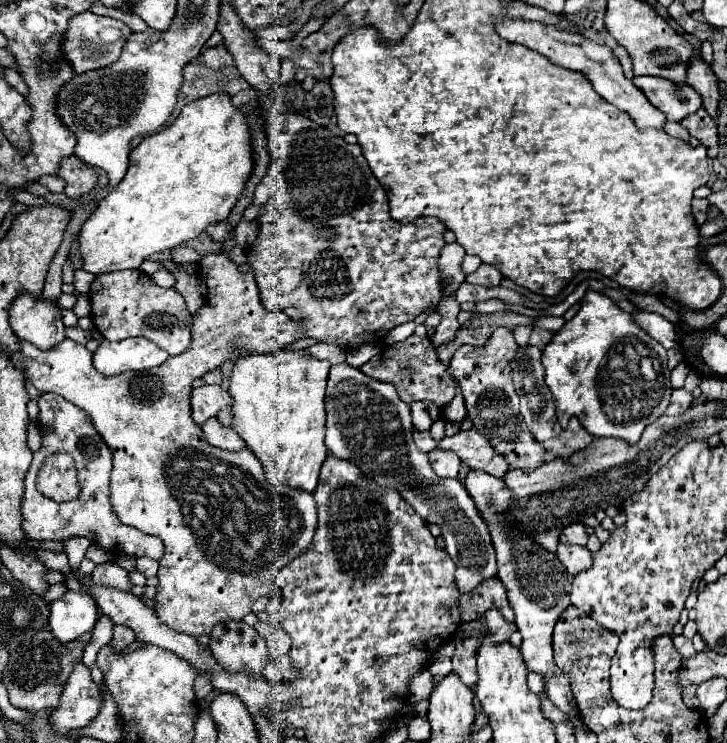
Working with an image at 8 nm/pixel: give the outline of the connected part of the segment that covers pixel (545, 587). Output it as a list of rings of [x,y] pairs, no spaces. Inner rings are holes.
[[[470,470],[470,474],[464,480],[464,486],[468,494],[474,498],[478,512],[482,514],[482,518],[486,520],[490,528],[492,544],[496,548],[498,576],[508,590],[508,600],[516,614],[516,626],[522,634],[520,650],[522,650],[524,662],[528,670],[544,678],[544,686],[546,686],[544,692],[552,700],[552,704],[566,714],[566,722],[572,726],[578,726],[582,724],[582,718],[580,718],[580,712],[576,712],[576,700],[572,696],[570,684],[564,672],[560,672],[560,668],[556,668],[552,660],[552,630],[558,616],[570,604],[570,588],[574,578],[568,576],[568,572],[564,572],[564,566],[554,554],[546,552],[540,544],[536,544],[534,540],[530,540],[528,536],[512,528],[504,512],[508,510],[508,504],[514,500],[514,496],[504,488],[502,478],[496,478],[480,470]]]

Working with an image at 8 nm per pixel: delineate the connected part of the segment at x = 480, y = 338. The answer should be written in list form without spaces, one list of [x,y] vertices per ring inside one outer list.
[[[496,312],[496,314],[472,316],[466,324],[462,324],[458,328],[456,338],[450,344],[446,344],[446,346],[442,346],[438,350],[438,358],[448,368],[450,366],[450,360],[452,360],[452,354],[456,352],[458,346],[464,344],[483,346],[488,340],[488,336],[496,328],[500,328],[500,326],[514,328],[518,324],[530,324],[530,326],[534,326],[534,320],[528,316],[522,316],[522,314],[512,314],[512,312]]]

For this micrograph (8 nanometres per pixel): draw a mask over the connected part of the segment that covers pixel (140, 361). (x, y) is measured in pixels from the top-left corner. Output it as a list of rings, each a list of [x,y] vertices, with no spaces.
[[[128,338],[122,342],[102,340],[94,352],[94,368],[104,376],[156,368],[164,364],[164,360],[168,360],[168,352],[144,338]]]

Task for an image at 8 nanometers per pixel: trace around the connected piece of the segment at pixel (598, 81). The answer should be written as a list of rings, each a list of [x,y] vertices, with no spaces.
[[[500,20],[496,24],[496,32],[510,42],[528,46],[530,50],[536,50],[540,54],[544,54],[546,58],[550,58],[554,64],[564,66],[568,70],[578,70],[584,72],[588,76],[588,80],[592,82],[594,90],[612,106],[622,108],[622,112],[630,114],[630,118],[634,120],[634,124],[640,130],[648,130],[648,128],[664,128],[666,124],[666,116],[664,112],[660,112],[656,106],[652,106],[648,102],[648,98],[632,84],[632,80],[628,80],[622,74],[620,62],[618,58],[612,54],[612,50],[608,46],[600,46],[596,42],[590,42],[588,38],[580,36],[580,34],[570,34],[570,32],[560,32],[552,26],[544,26],[540,22],[526,22],[526,20]]]

